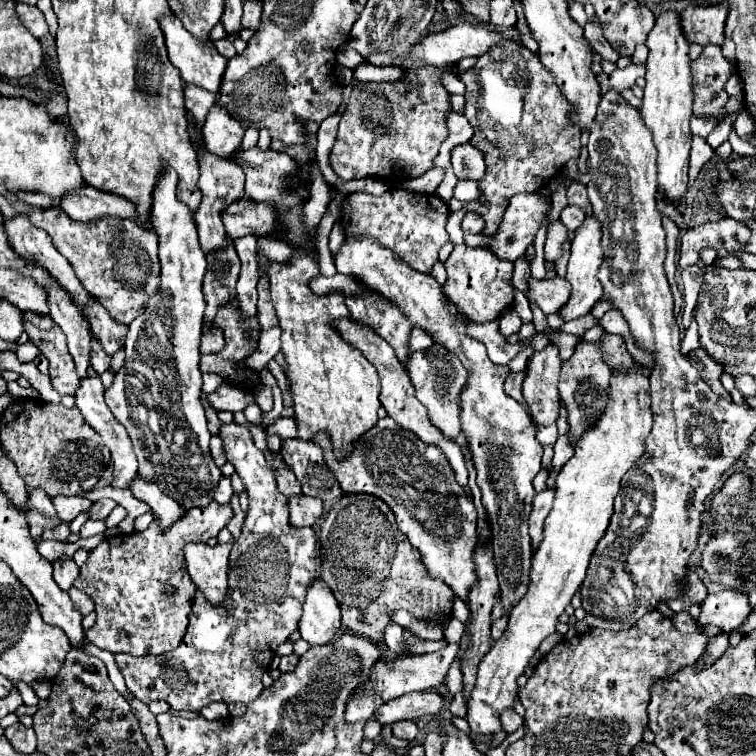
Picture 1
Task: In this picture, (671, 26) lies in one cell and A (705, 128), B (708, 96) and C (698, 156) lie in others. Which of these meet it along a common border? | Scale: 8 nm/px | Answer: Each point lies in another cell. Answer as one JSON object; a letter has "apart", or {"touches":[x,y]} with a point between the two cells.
{"A":{"touches":[689,125]},"B":{"touches":[692,88]},"C":{"touches":[689,163]}}

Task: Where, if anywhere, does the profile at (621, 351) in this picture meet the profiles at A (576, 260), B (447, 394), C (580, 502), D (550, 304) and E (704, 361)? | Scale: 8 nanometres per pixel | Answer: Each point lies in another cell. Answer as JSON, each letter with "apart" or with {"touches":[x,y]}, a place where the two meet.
{"A":"apart","B":"apart","C":{"touches":[626,369]},"D":"apart","E":"apart"}

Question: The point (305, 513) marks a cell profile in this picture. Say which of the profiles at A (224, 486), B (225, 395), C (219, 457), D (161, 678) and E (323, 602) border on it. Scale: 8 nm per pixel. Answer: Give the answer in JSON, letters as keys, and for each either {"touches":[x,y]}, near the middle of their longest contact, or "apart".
{"A":"apart","B":"apart","C":"apart","D":{"touches":[289,518]},"E":"apart"}

